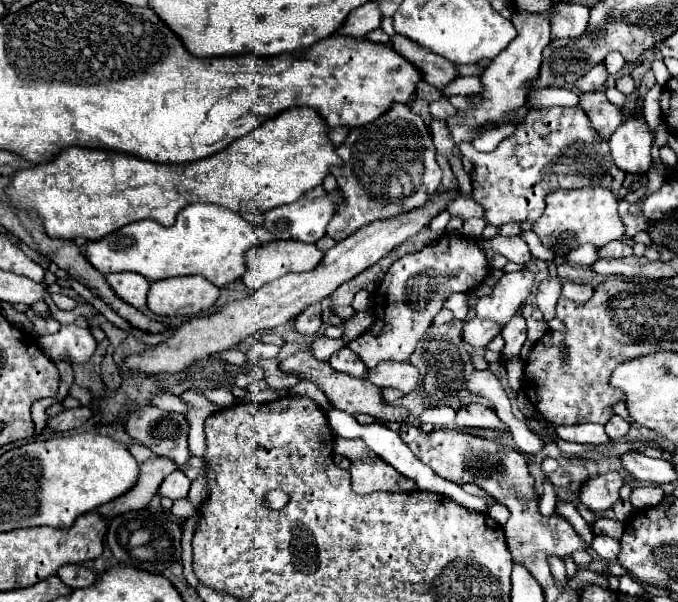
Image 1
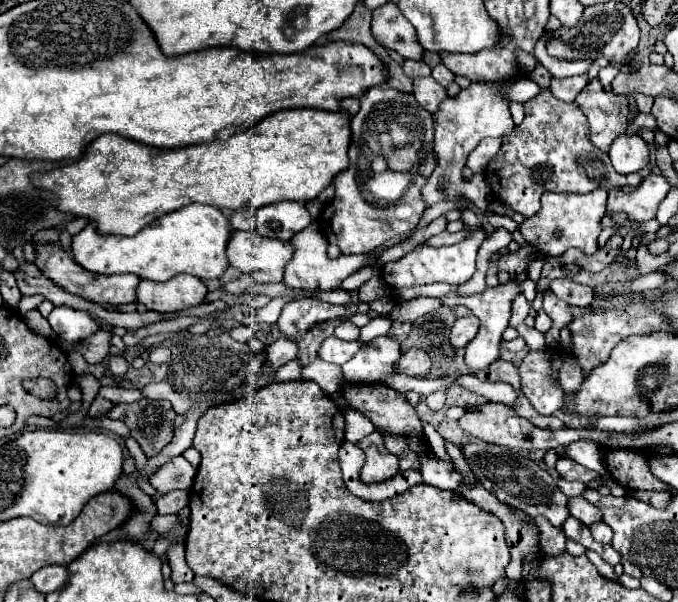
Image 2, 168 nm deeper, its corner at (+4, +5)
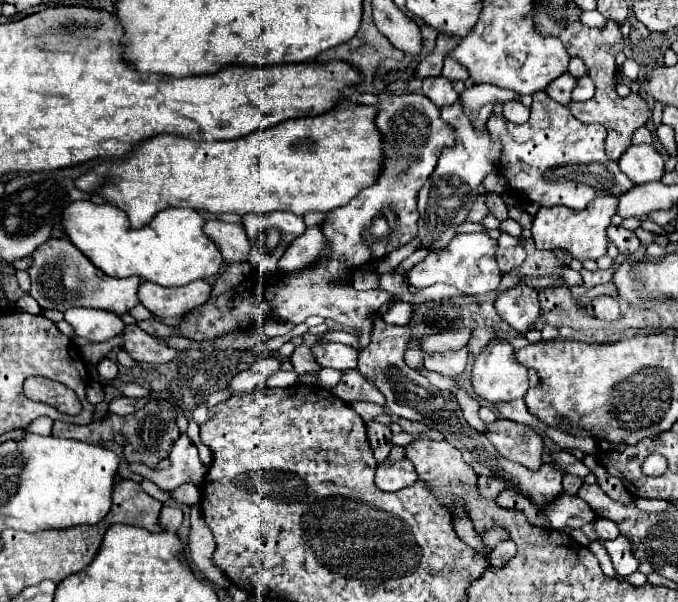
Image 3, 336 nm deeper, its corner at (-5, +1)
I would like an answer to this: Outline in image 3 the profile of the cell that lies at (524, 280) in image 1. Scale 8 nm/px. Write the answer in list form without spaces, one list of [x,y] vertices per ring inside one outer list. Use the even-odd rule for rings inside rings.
[[[493,337],[485,349],[475,357],[473,363],[473,371],[471,371],[471,383],[473,383],[473,391],[479,399],[497,405],[497,403],[509,403],[515,399],[521,399],[525,395],[525,391],[529,389],[529,379],[527,379],[527,369],[517,365],[515,361],[515,351],[511,347],[509,341],[501,339],[501,337]]]

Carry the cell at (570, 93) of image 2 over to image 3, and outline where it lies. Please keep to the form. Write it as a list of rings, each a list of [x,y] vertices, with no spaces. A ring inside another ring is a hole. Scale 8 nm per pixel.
[[[565,73],[565,75],[559,75],[553,83],[549,83],[549,87],[545,89],[545,93],[553,101],[557,101],[561,105],[569,105],[571,103],[571,91],[573,91],[573,87],[575,87],[575,77],[569,75],[569,73]]]

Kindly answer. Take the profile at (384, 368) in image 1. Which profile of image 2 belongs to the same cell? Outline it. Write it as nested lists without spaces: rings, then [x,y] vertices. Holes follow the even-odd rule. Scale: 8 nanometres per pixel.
[[[410,349],[406,351],[396,363],[394,363],[394,369],[396,373],[404,373],[404,375],[410,375],[410,377],[420,377],[420,375],[426,375],[430,367],[430,357],[422,351],[422,349]]]

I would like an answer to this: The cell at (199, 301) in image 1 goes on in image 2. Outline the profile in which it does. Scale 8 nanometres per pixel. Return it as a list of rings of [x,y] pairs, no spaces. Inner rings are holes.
[[[174,275],[168,281],[140,281],[138,303],[150,311],[176,313],[200,305],[208,295],[206,285],[194,275]]]

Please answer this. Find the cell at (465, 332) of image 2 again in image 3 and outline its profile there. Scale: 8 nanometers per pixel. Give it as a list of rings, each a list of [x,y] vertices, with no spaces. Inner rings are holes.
[[[449,329],[449,331],[439,331],[421,337],[419,347],[425,353],[435,353],[435,351],[457,351],[465,347],[471,339],[471,329]]]

